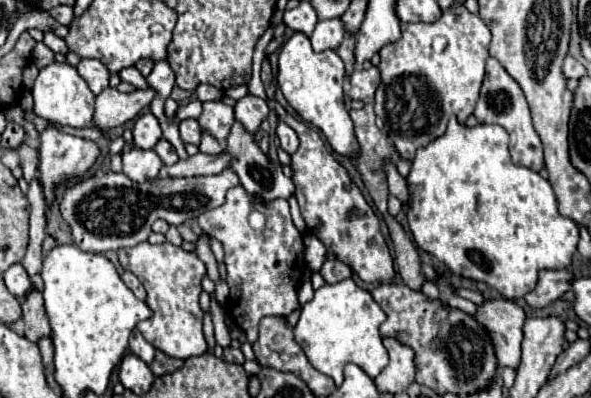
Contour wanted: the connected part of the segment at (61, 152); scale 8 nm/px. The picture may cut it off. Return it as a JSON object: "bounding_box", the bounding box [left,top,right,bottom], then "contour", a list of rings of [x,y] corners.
{"bounding_box":[40,128,98,202],"contour":[[[46,128],[40,146],[40,174],[44,182],[46,202],[54,200],[54,186],[70,176],[82,176],[98,158],[98,144],[80,136]]]}

